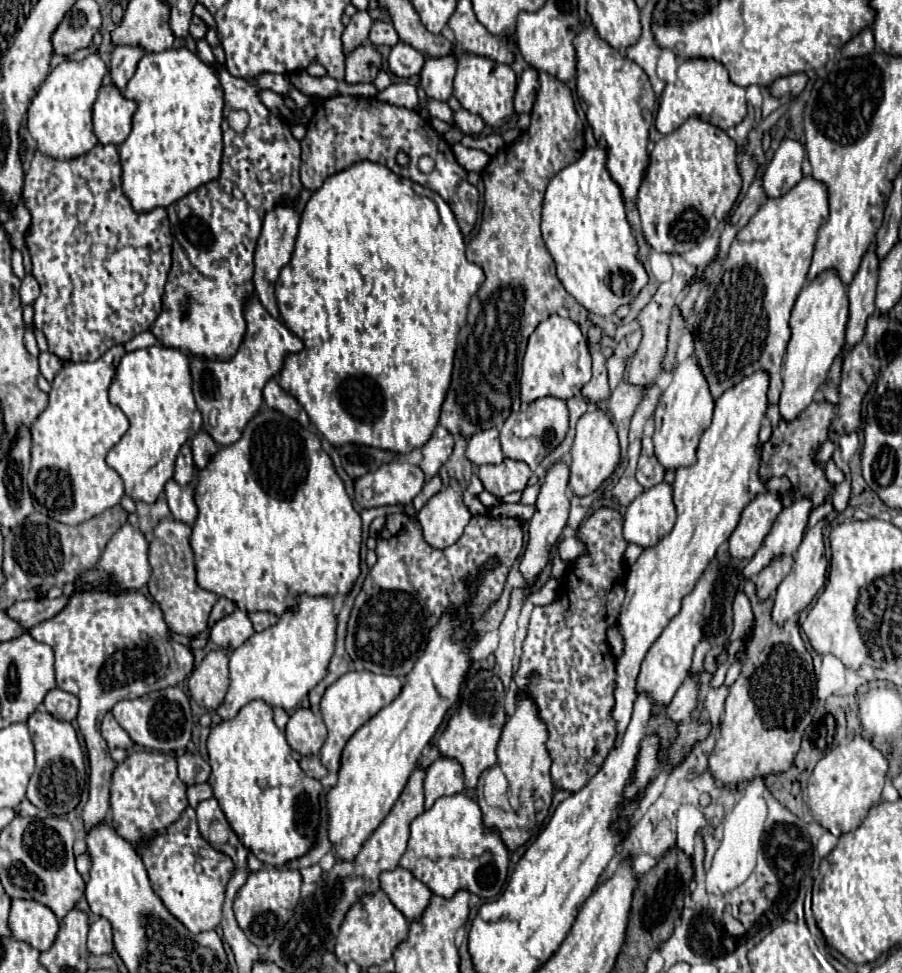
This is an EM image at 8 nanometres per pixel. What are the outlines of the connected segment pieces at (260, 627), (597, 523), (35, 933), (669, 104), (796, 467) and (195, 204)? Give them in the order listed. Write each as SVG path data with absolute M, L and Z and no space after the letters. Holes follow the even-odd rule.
M256 611L256 613L250 613L250 621L254 625L256 631L264 631L266 627L270 627L272 623L276 623L276 615L274 613L268 613L268 611Z
M602 507L594 511L578 529L578 539L586 541L588 555L580 557L574 565L570 565L566 579L562 583L562 593L552 605L534 607L528 635L522 643L520 657L520 675L528 679L528 683L536 683L528 695L538 705L540 717L548 725L548 751L552 757L552 781L556 789L566 789L570 793L580 791L602 767L608 751L614 747L616 729L610 717L612 711L612 683L616 679L614 655L606 641L606 629L616 625L620 615L620 603L624 601L624 577L626 565L622 555L628 547L628 541L622 537L622 517L616 509Z
M12 899L8 927L14 939L46 951L56 939L58 919L48 907L32 899Z
M704 57L684 59L678 65L676 81L666 83L662 97L660 97L658 113L656 113L656 129L662 135L672 133L690 117L708 119L712 125L716 125L724 131L738 125L746 117L744 89L730 81L728 71L724 69L722 63L718 63L714 59L704 59Z
M814 401L792 423L780 423L774 437L768 441L768 445L766 443L762 445L760 481L786 475L790 479L792 487L798 491L798 495L808 497L814 507L822 505L824 501L830 501L834 485L828 483L826 473L824 473L824 465L816 461L816 453L818 453L818 447L826 441L824 435L828 435L828 427L830 427L832 417L834 417L834 407L828 401L820 401L820 403ZM766 447L768 447L768 463L766 463Z
M220 69L218 77L224 89L224 113L234 109L248 111L248 125L254 125L248 129L252 135L228 129L220 177L194 189L168 207L174 239L186 255L174 253L162 297L162 311L152 325L152 333L164 347L192 351L194 355L210 359L230 359L238 351L246 331L244 303L254 293L254 249L262 217L276 207L284 195L298 199L302 183L298 177L300 141L292 137L290 125L270 113L258 97L258 92L266 88L278 94L281 88L285 95L290 87L288 77L262 73L256 81L248 81L230 75L228 69ZM238 137L248 137L248 145L244 149L238 149L238 143L234 141ZM266 169L272 177L268 183L260 183L258 173Z

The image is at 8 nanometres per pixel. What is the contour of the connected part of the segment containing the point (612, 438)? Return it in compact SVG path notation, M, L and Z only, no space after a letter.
M594 409L584 413L578 423L576 423L576 437L572 445L572 465L570 465L570 487L574 495L590 495L600 487L604 479L610 477L610 473L616 469L620 461L620 445L618 445L618 435L616 429L608 417L606 411Z

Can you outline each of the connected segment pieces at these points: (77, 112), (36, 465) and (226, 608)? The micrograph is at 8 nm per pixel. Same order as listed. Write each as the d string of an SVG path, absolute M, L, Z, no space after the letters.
M92 53L82 61L64 61L46 75L26 113L26 129L40 153L66 161L86 155L98 143L92 133L92 105L106 73L106 61L100 53Z
M114 345L94 363L68 363L60 369L60 375L54 377L52 389L48 393L50 403L32 423L32 467L28 473L28 487L32 493L34 509L46 513L48 517L66 523L78 525L94 515L106 511L120 503L124 495L124 485L120 475L106 465L106 453L120 441L128 431L128 419L120 407L108 401L108 383L112 383L112 371L116 363L124 357L124 345Z
M220 597L220 599L218 599L218 603L214 605L212 613L210 613L208 627L210 627L212 623L216 623L216 619L222 619L224 615L230 615L234 609L236 609L236 603L234 603L234 601L230 601L230 599L226 599L226 597Z

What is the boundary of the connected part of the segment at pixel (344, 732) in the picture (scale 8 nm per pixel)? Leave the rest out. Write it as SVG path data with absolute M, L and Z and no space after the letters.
M348 671L336 683L332 683L320 701L320 713L328 727L328 739L322 745L322 763L330 773L340 769L340 755L346 741L382 707L392 703L402 689L402 681L394 675L376 675L372 671Z

